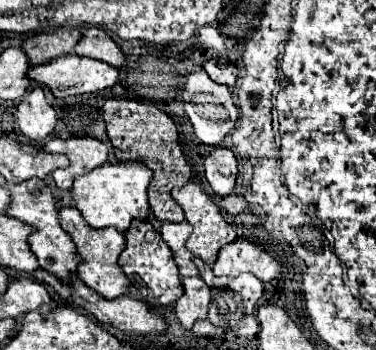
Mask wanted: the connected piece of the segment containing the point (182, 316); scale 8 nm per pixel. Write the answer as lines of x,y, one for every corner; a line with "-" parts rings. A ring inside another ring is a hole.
200,277
182,279
182,287
184,295
174,303
174,313
186,329
192,329
196,319
206,319
212,291

